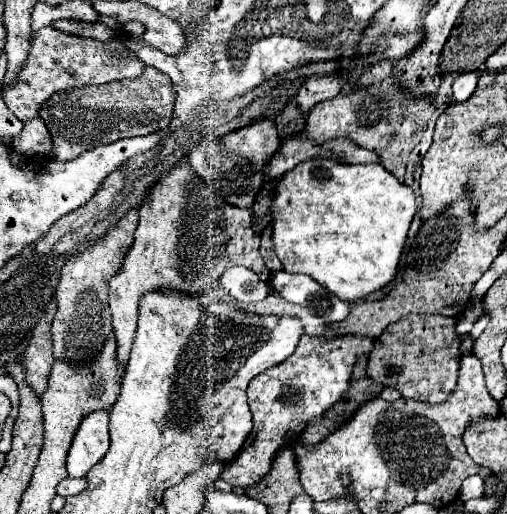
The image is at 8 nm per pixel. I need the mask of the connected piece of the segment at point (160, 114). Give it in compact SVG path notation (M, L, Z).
M145 68L143 76L135 80L119 80L103 86L75 88L73 92L57 92L45 102L39 116L47 124L53 138L51 160L67 162L85 150L111 144L127 136L155 134L169 128L173 116L175 90L171 80L157 68Z

